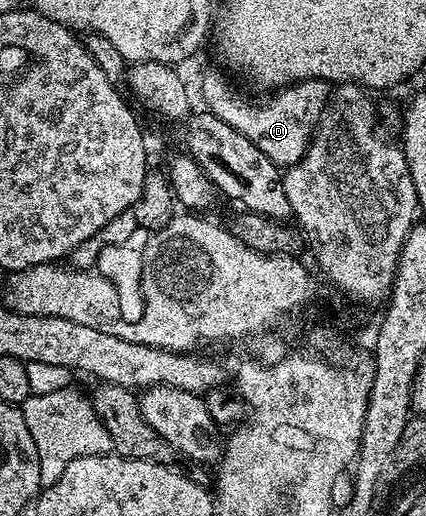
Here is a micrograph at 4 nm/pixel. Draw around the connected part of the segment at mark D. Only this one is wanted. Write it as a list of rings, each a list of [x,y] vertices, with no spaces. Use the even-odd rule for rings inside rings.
[[[221,68],[218,69],[210,69],[202,77],[202,101],[206,104],[203,106],[209,113],[216,115],[216,119],[224,119],[224,123],[228,123],[228,127],[236,127],[236,131],[240,131],[240,135],[248,135],[248,139],[252,139],[252,143],[256,143],[256,147],[260,147],[260,151],[264,151],[264,155],[268,155],[268,159],[272,159],[272,163],[276,163],[279,167],[295,165],[305,155],[306,149],[310,145],[310,138],[313,137],[314,131],[318,127],[318,120],[322,118],[322,112],[326,109],[332,96],[331,82],[317,79],[295,81],[292,85],[283,85],[262,95],[266,97],[249,97],[248,94],[241,93],[225,77],[227,74]]]

